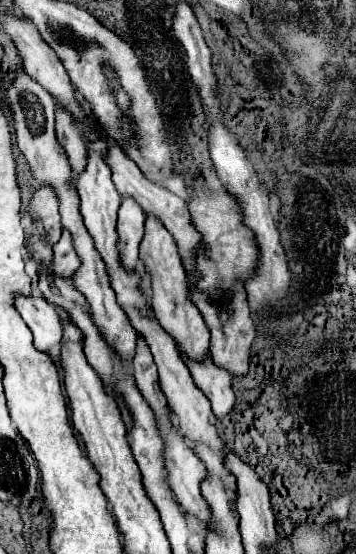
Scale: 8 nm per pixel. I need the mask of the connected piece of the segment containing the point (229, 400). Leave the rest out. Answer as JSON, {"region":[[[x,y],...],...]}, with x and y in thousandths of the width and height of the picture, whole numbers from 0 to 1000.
{"region":[[[506,634],[511,652],[528,659],[545,691],[567,702],[567,709],[590,720],[596,727],[596,742],[612,756],[624,756],[629,749],[640,749],[657,735],[657,706],[652,706],[652,677],[612,662],[596,652],[596,641],[579,637],[579,644],[567,652],[545,652],[534,648],[517,634]]]}

